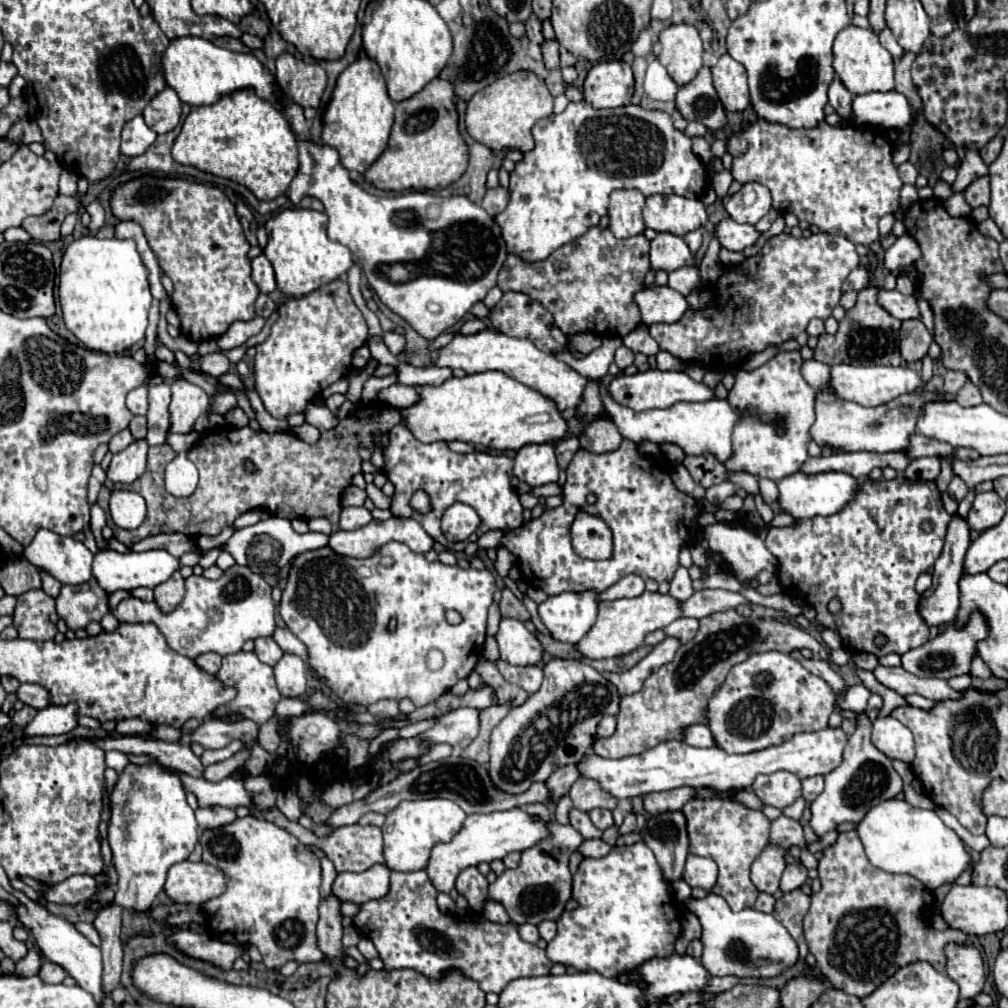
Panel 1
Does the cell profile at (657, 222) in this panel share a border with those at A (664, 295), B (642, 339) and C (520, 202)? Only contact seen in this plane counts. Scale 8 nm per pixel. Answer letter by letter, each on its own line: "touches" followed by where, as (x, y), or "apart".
A: apart
B: apart
C: touches (675, 194)

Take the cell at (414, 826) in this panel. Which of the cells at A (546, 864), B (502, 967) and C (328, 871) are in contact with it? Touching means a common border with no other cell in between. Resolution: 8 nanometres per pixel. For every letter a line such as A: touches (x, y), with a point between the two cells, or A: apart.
A: apart
B: touches (407, 871)
C: apart

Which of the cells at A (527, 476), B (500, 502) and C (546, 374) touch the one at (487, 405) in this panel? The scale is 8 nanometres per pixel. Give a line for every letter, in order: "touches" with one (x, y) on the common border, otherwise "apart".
A: touches (536, 443)
B: touches (419, 439)
C: touches (523, 384)

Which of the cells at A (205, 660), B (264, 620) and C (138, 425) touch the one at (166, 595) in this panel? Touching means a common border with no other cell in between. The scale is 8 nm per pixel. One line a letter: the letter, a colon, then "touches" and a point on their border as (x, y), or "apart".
A: apart
B: touches (176, 606)
C: apart

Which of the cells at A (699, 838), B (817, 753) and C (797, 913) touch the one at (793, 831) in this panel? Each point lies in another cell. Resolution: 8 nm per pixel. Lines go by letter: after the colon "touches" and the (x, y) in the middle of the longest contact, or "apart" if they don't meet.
A: touches (769, 832)
B: apart
C: apart

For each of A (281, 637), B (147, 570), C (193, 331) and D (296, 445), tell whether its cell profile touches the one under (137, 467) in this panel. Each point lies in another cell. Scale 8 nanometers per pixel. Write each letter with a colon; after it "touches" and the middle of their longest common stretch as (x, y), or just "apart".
A: apart
B: apart
C: apart
D: touches (141, 475)

